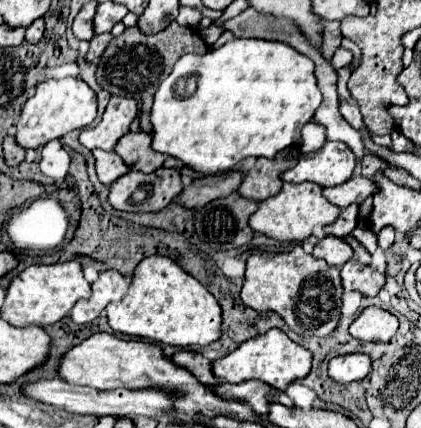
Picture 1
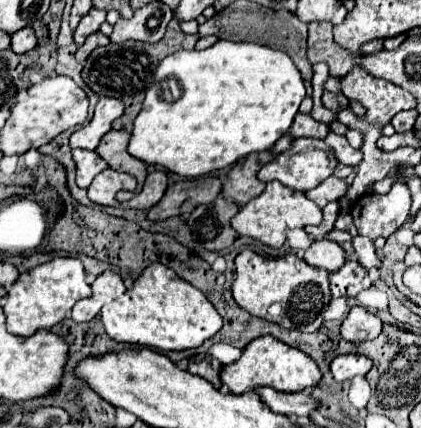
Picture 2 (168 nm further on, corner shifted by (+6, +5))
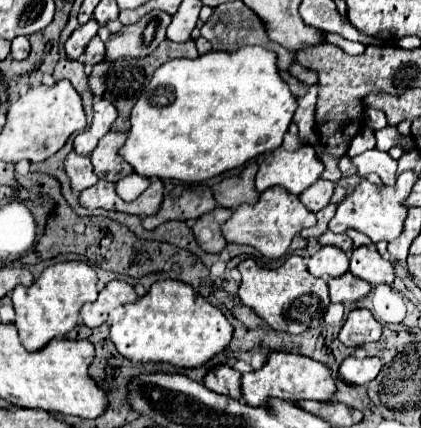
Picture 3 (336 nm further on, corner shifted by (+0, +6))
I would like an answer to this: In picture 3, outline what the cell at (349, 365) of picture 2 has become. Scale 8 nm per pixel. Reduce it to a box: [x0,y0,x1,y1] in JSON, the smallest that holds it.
[339,356,381,384]

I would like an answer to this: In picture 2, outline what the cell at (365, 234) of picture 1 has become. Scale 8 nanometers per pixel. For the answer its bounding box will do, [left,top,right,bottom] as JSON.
[353,235,381,271]

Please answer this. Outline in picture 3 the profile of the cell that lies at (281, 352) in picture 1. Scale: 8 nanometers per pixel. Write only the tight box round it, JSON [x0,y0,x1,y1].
[241,352,335,406]

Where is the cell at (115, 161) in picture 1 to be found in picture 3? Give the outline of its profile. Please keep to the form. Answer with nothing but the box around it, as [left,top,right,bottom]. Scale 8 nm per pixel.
[65,152,99,192]

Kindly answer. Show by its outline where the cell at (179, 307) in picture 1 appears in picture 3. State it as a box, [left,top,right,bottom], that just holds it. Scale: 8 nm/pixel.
[111,280,233,368]

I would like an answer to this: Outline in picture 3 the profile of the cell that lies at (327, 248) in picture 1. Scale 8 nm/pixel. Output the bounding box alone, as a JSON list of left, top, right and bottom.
[307,246,349,276]

